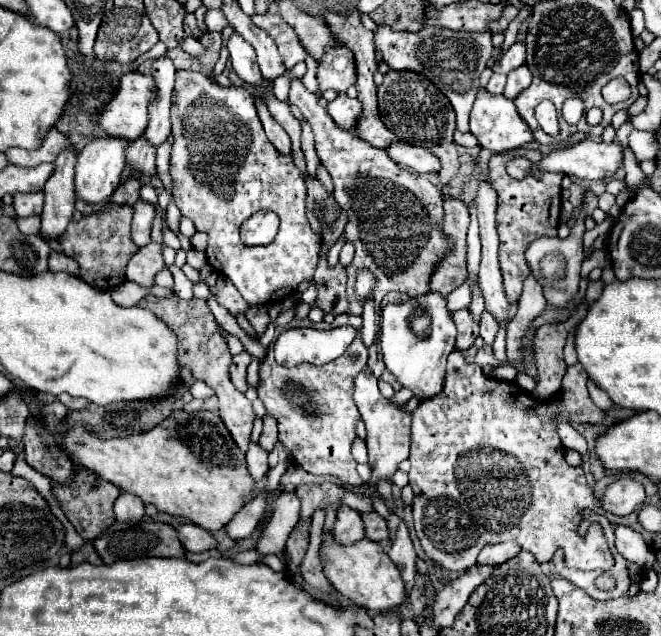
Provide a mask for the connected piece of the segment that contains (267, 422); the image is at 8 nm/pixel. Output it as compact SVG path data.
M269 414L263 418L263 432L261 432L261 440L259 440L259 446L265 448L265 450L273 450L277 444L277 424L275 424L275 418L271 418Z

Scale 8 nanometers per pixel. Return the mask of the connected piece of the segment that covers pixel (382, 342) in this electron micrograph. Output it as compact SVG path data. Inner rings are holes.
M437 292L411 298L405 304L387 304L381 312L379 346L381 346L383 362L387 370L395 376L395 380L403 388L409 388L413 396L421 398L421 402L441 394L443 382L445 382L445 362L449 352L455 346L455 336L457 336L457 330L449 310L445 308L445 298ZM423 314L429 316L431 324L423 334L415 334L411 330L411 322Z

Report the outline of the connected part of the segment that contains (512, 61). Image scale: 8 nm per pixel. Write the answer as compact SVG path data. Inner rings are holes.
M515 42L509 50L505 50L501 54L501 58L491 66L493 72L501 72L501 74L509 74L513 68L521 66L525 62L525 44L523 42Z

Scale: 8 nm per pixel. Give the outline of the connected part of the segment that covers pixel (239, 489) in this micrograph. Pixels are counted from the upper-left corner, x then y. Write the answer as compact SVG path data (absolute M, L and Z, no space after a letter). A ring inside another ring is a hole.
M173 410L155 428L145 430L141 434L129 434L125 438L103 440L93 434L85 424L77 424L67 430L63 428L63 422L57 422L55 430L49 430L49 434L53 440L57 440L57 448L67 454L73 464L97 472L103 480L115 484L121 492L139 496L145 504L155 504L161 512L167 512L171 516L189 518L193 524L209 532L217 532L219 528L223 528L241 510L245 496L255 490L255 482L247 472L245 454L239 452L223 420L207 410Z

